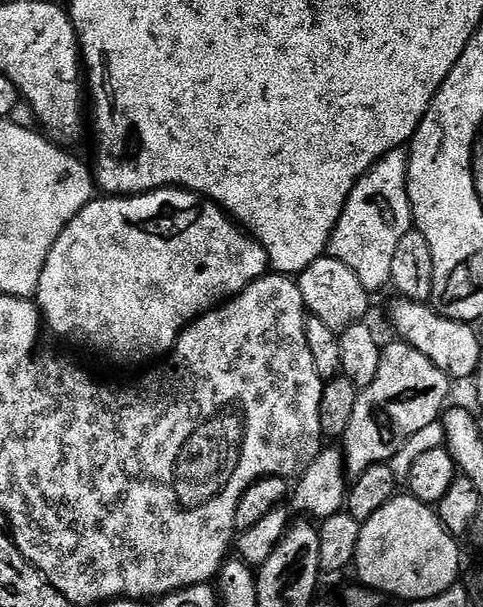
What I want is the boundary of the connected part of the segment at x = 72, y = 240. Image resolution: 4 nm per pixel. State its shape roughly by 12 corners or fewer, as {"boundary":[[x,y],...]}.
{"boundary":[[182,187],[96,197],[34,302],[60,339],[167,356],[269,274]]}

